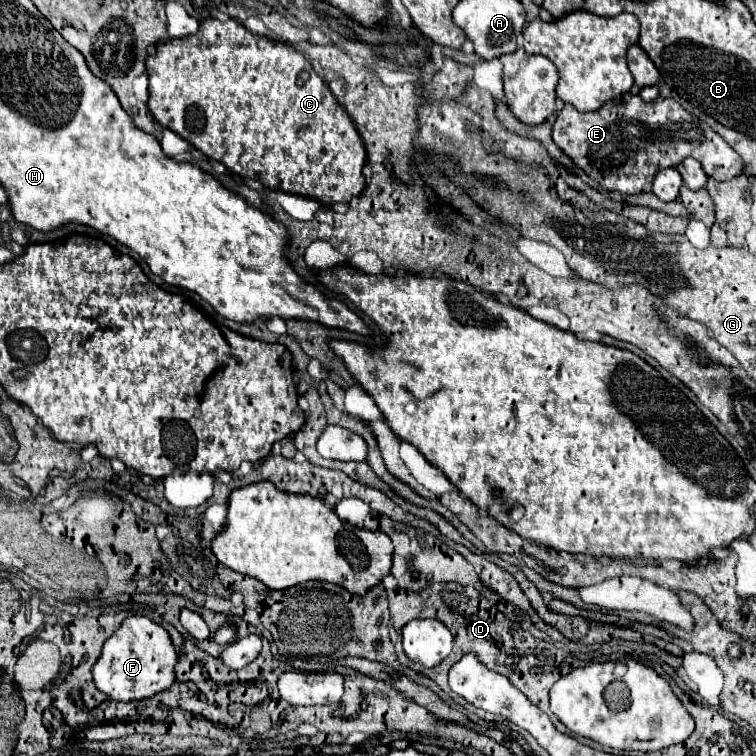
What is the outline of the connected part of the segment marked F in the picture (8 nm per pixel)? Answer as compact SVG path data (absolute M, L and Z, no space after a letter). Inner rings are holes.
M128 616L112 638L106 640L102 656L92 668L94 684L112 700L144 700L172 686L176 680L174 666L178 662L176 650L168 632L146 616Z

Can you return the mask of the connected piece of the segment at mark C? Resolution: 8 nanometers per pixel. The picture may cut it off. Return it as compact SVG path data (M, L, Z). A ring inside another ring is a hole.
M206 18L200 24L200 32L196 36L192 34L192 36L186 36L186 38L172 38L172 40L166 40L166 42L158 44L156 54L148 56L146 68L148 68L148 78L150 78L148 108L154 116L154 120L160 126L170 128L178 136L182 136L186 142L190 142L204 156L208 156L216 162L222 162L232 174L238 174L242 178L254 178L254 180L262 182L264 186L272 188L272 190L282 190L282 192L288 192L288 194L298 194L298 196L312 198L312 200L320 202L322 206L332 206L336 202L350 202L354 196L362 194L362 190L366 186L366 178L362 174L362 168L366 164L366 146L364 146L352 118L348 118L348 112L344 110L344 106L334 98L334 94L330 92L324 78L320 78L316 74L316 70L312 68L312 64L306 60L306 56L302 52L286 46L284 42L276 42L276 40L270 40L266 36L256 36L256 34L248 32L236 20L220 22L216 18Z

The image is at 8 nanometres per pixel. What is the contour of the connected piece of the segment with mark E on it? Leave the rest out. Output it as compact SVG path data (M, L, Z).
M624 94L588 114L566 104L554 122L552 140L594 182L618 194L640 194L658 170L674 168L690 154L718 182L732 180L744 172L744 160L720 134L686 112L676 100L662 96L644 102L638 94Z

